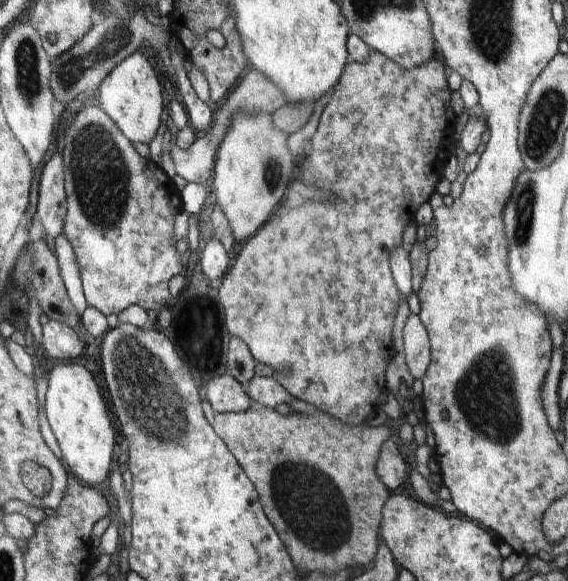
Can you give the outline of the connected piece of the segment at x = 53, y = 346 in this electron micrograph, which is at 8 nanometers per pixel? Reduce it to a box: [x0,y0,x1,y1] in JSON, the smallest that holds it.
[39,320,83,360]

